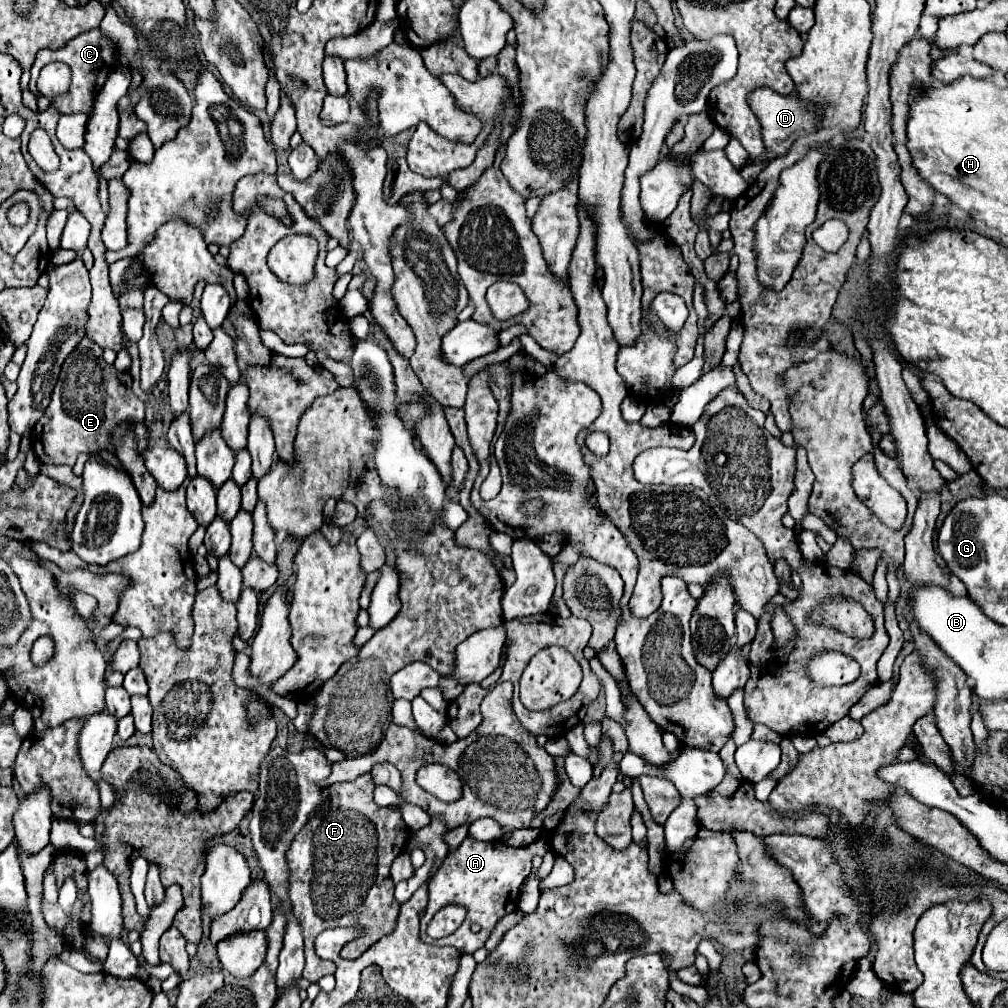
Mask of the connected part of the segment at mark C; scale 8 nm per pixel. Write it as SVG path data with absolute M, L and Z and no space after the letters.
M97 27L97 29L91 29L89 33L79 33L77 37L73 37L71 41L67 41L67 45L63 49L41 49L41 53L37 53L35 57L35 63L31 67L31 81L29 81L29 91L39 99L41 93L37 89L37 77L39 77L39 71L51 63L51 61L63 61L71 67L73 71L73 81L71 81L71 89L69 93L65 93L63 97L57 97L55 99L55 107L61 111L61 113L85 113L85 115L91 115L93 113L93 103L95 103L95 93L99 93L101 85L105 85L109 73L113 73L113 69L119 67L117 63L117 49L113 49L113 43L111 39Z

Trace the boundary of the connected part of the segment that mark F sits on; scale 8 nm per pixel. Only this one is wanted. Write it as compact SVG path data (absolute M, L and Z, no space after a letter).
M365 773L355 781L331 785L325 791L329 803L309 817L309 823L297 833L287 851L291 869L289 897L293 901L293 911L301 921L305 939L303 977L311 983L335 973L335 965L315 953L313 941L321 931L335 927L361 929L361 937L355 937L341 949L343 959L357 959L369 945L395 927L399 903L393 897L395 885L389 867L401 849L405 851L409 827L399 811L375 805L373 787L371 773Z

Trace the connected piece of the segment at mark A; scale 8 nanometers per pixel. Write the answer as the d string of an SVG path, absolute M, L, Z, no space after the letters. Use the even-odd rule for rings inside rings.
M467 835L457 849L447 853L447 857L439 865L439 869L427 881L429 903L427 903L425 915L421 919L421 939L425 943L433 943L433 945L453 945L459 953L475 953L475 949L485 945L495 923L503 915L517 909L519 887L525 881L525 877L531 873L531 857L535 857L535 855L543 857L547 849L549 849L547 837L539 837L535 843L531 843L527 847L511 847L511 845L505 845L503 841L477 841ZM447 903L459 903L459 905L467 907L467 917L453 935L443 937L443 939L431 939L425 933L425 929L427 929L429 921L433 919L435 911L445 907ZM473 923L481 925L479 933L471 931Z

